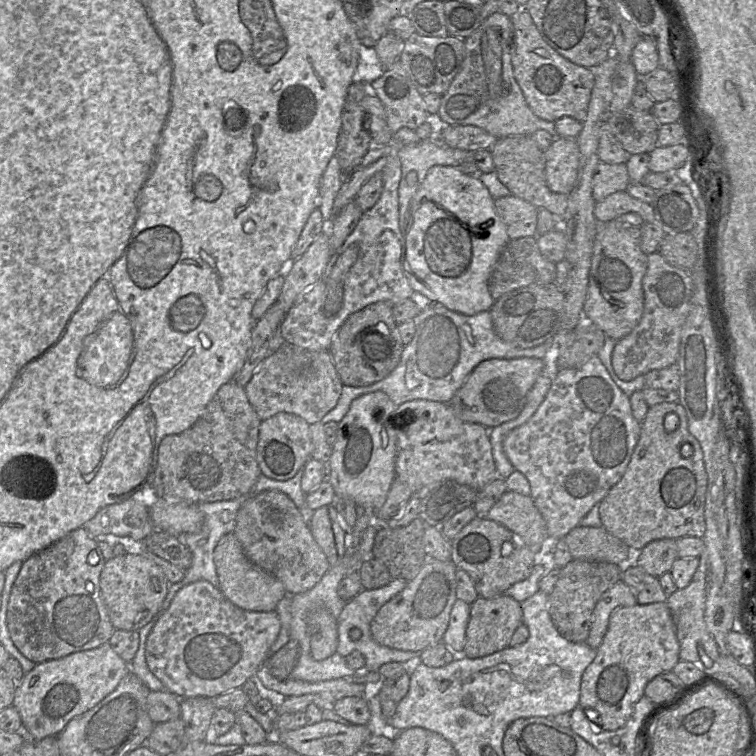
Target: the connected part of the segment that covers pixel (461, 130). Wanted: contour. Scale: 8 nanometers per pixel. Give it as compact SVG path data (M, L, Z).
M446 125L440 139L449 147L475 152L491 149L497 138L474 125Z

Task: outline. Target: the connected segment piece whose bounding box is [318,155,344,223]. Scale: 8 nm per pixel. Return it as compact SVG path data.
M334 155L329 161L320 182L320 194L318 207L323 219L329 223L335 216L334 200L343 184L344 174L341 170L338 158Z

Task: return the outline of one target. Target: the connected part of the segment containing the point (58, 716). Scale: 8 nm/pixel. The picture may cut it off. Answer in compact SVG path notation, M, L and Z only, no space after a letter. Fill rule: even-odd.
M108 642L95 649L75 652L36 664L30 672L25 673L12 704L20 714L22 732L31 740L59 735L70 720L93 708L114 691L129 672L130 665L113 651Z

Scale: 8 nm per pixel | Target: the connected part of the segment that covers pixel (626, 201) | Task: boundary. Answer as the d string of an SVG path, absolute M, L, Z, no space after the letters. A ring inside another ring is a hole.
M617 191L595 203L594 216L599 223L612 221L624 213L637 213L644 223L655 222L650 203L632 197L627 191Z

